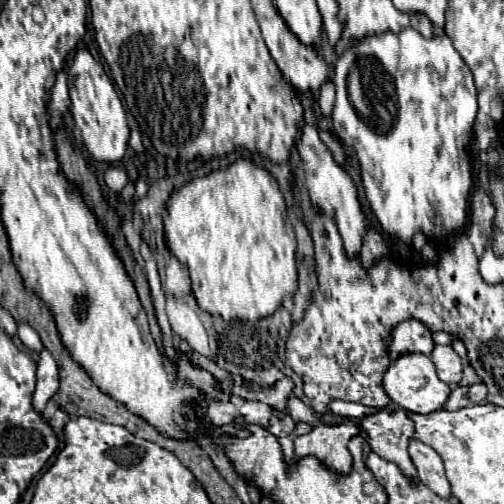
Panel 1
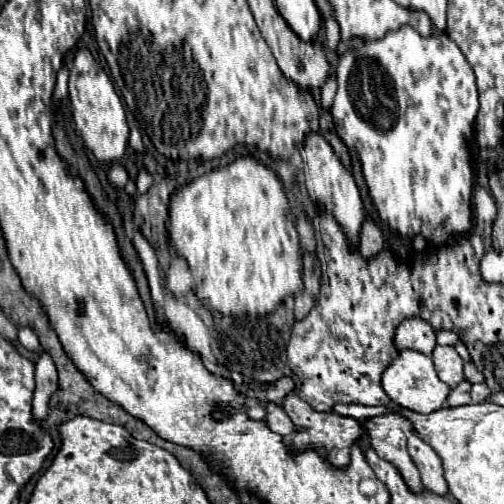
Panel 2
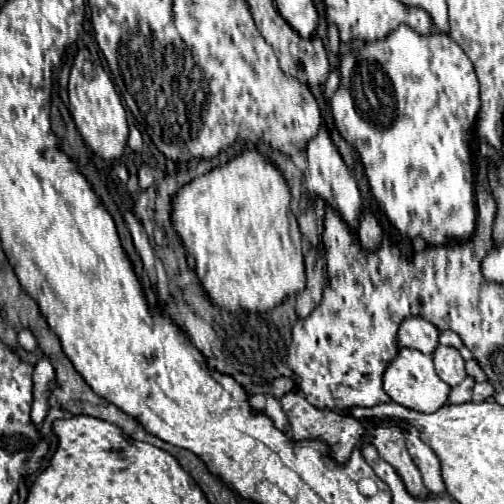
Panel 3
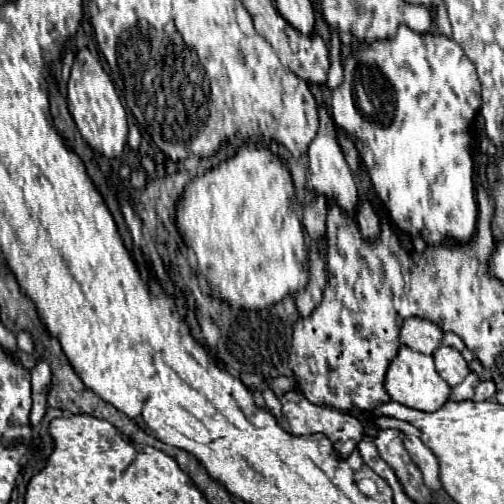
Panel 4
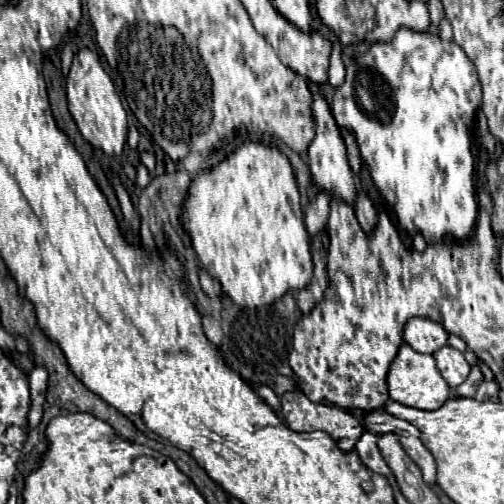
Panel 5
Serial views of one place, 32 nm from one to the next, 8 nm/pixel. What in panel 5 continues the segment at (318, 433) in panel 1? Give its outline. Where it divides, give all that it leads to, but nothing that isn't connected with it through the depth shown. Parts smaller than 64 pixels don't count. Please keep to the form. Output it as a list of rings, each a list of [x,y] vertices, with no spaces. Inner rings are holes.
[[[292,390],[292,392],[286,392],[282,394],[280,398],[282,402],[282,416],[286,420],[286,424],[296,430],[296,432],[312,432],[312,430],[322,430],[322,432],[328,432],[336,442],[338,442],[338,448],[340,450],[352,450],[356,440],[362,436],[364,432],[364,426],[346,410],[334,406],[334,404],[324,404],[324,402],[312,402],[308,400],[302,390]]]

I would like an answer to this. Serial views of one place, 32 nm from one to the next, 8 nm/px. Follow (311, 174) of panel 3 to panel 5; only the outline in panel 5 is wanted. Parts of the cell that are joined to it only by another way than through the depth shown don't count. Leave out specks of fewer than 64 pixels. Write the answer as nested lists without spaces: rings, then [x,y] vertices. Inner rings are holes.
[[[312,94],[312,116],[314,116],[314,128],[316,128],[316,136],[308,146],[308,164],[310,164],[310,172],[314,182],[330,192],[332,196],[340,196],[342,200],[348,200],[348,204],[354,204],[356,198],[356,186],[354,186],[354,178],[352,178],[352,170],[348,164],[348,154],[346,154],[346,144],[344,138],[340,134],[340,128],[330,112],[330,106],[326,102],[326,98],[322,94]]]

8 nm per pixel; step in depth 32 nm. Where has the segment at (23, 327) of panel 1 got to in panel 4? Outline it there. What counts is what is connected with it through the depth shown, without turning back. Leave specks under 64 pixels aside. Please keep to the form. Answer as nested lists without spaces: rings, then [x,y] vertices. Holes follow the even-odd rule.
[[[19,332],[16,337],[18,349],[29,354],[34,353],[34,342],[27,332]]]

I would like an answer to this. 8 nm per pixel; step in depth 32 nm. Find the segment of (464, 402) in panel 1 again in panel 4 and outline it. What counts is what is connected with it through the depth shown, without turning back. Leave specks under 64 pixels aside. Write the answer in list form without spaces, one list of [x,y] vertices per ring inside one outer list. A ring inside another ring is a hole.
[[[472,372],[460,386],[456,386],[456,388],[452,388],[452,400],[470,400],[472,398],[472,390],[476,388],[476,384],[478,384],[480,380],[478,380],[478,376]]]

